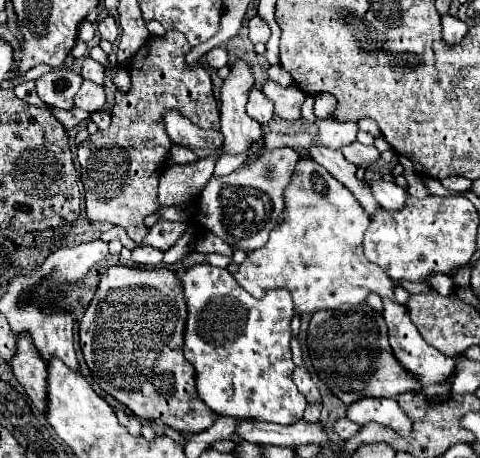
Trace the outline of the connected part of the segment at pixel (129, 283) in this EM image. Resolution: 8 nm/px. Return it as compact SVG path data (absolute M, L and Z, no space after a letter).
M109 266L101 276L97 292L79 324L83 358L91 370L95 384L125 404L135 416L147 422L163 422L177 432L197 434L215 424L219 418L199 396L195 386L193 364L183 356L183 334L187 320L187 304L183 284L177 274L165 266Z

